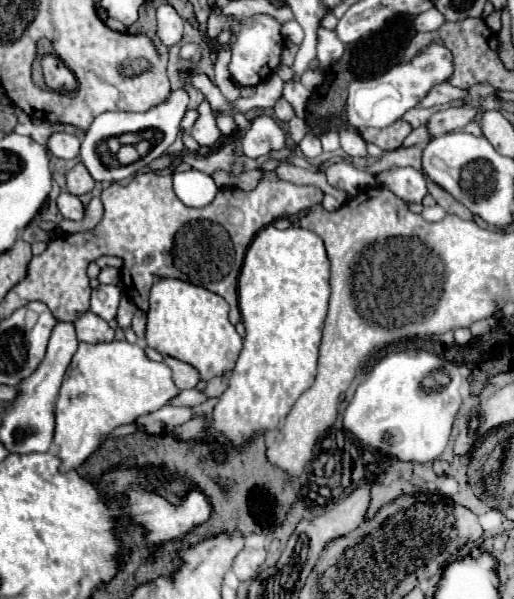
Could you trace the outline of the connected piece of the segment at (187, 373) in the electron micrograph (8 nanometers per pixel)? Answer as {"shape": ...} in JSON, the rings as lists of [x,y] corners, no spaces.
{"shape":[[[167,356],[165,362],[167,362],[169,368],[173,370],[173,382],[177,384],[179,390],[195,388],[197,382],[201,380],[201,378],[199,378],[199,372],[197,372],[191,364],[181,362],[181,360],[177,360],[177,358],[171,358],[171,356]]]}

